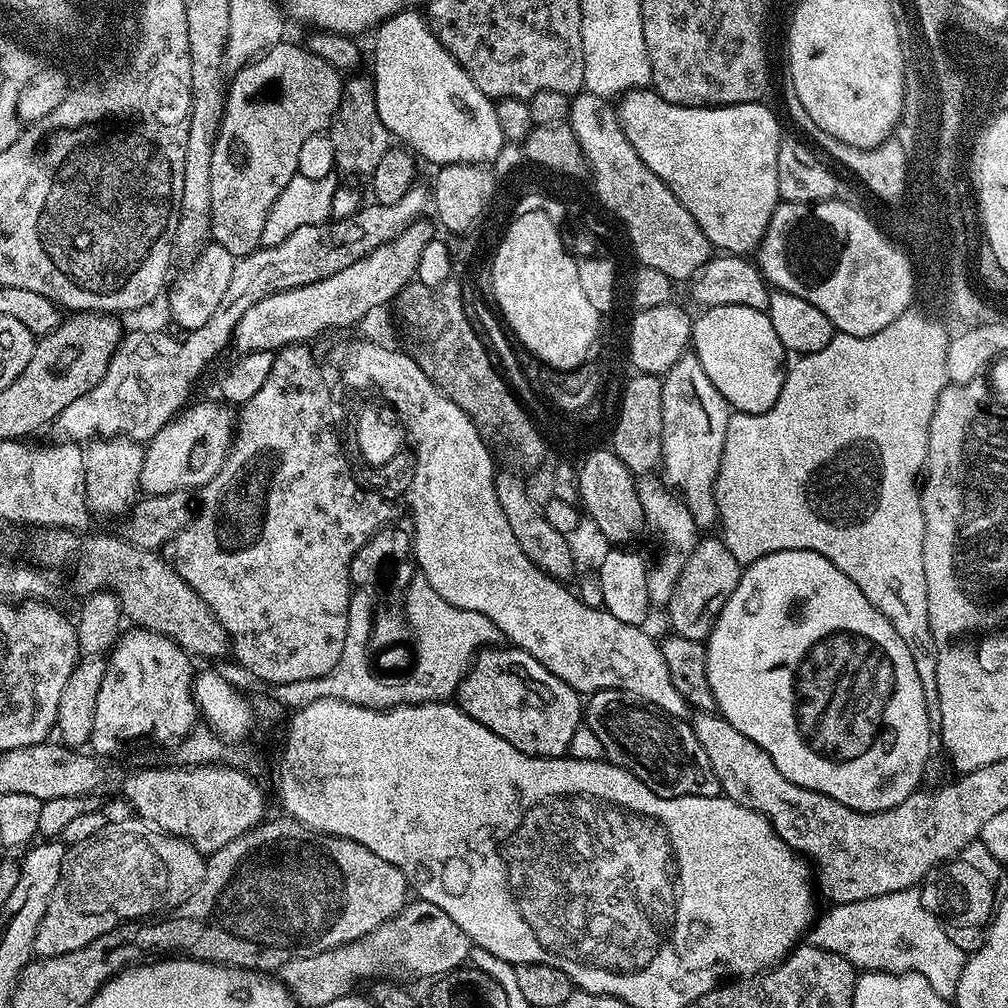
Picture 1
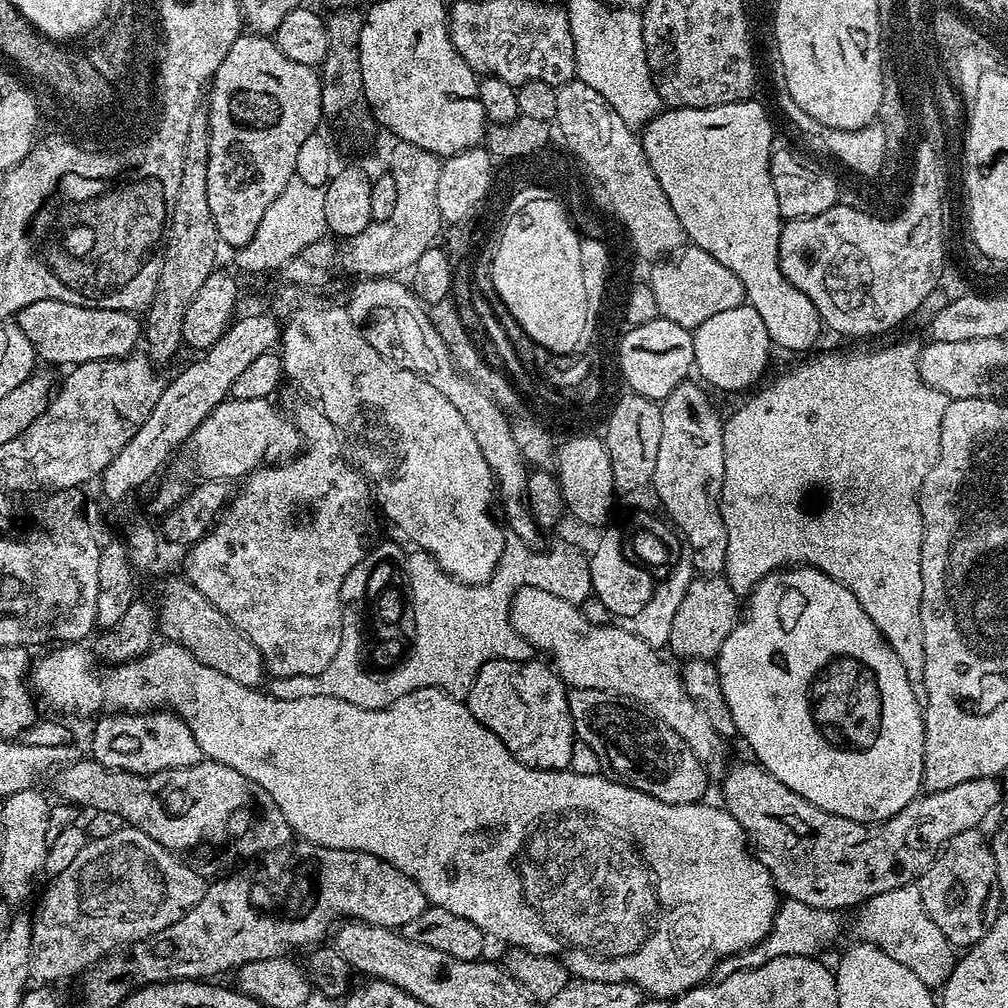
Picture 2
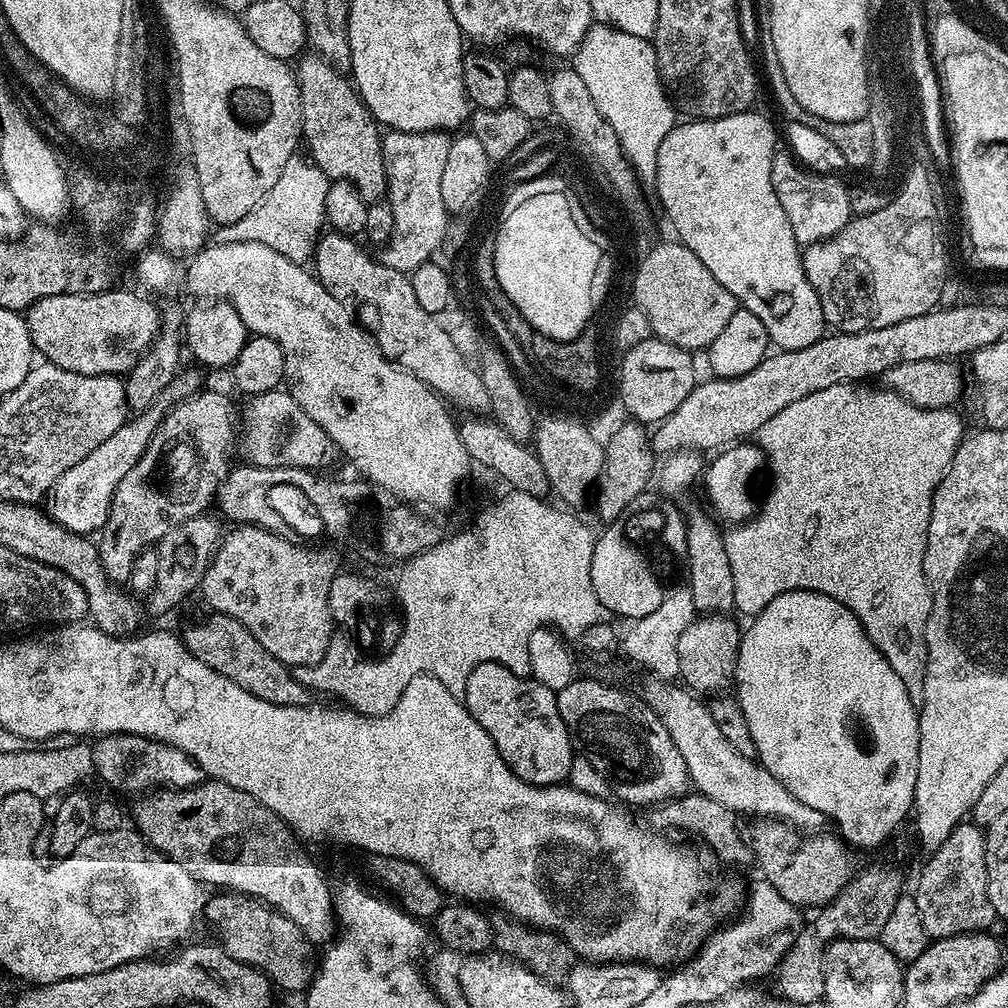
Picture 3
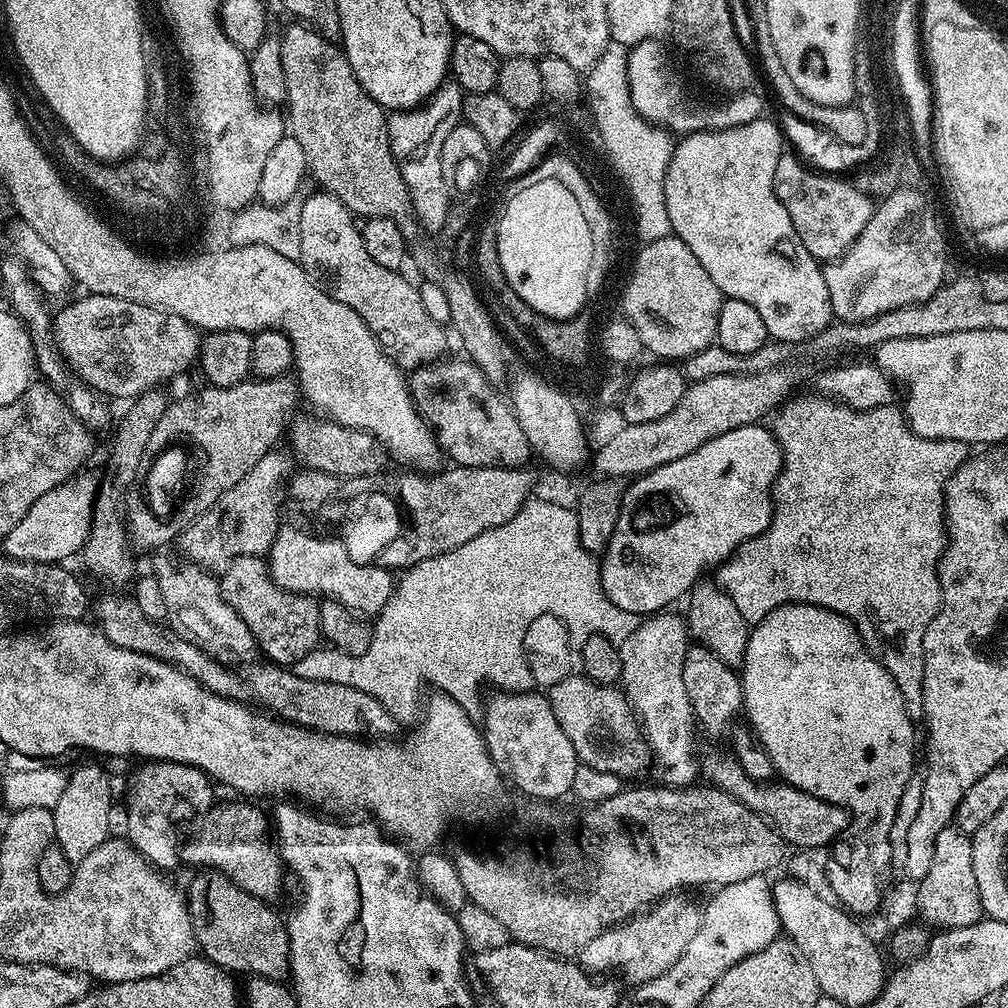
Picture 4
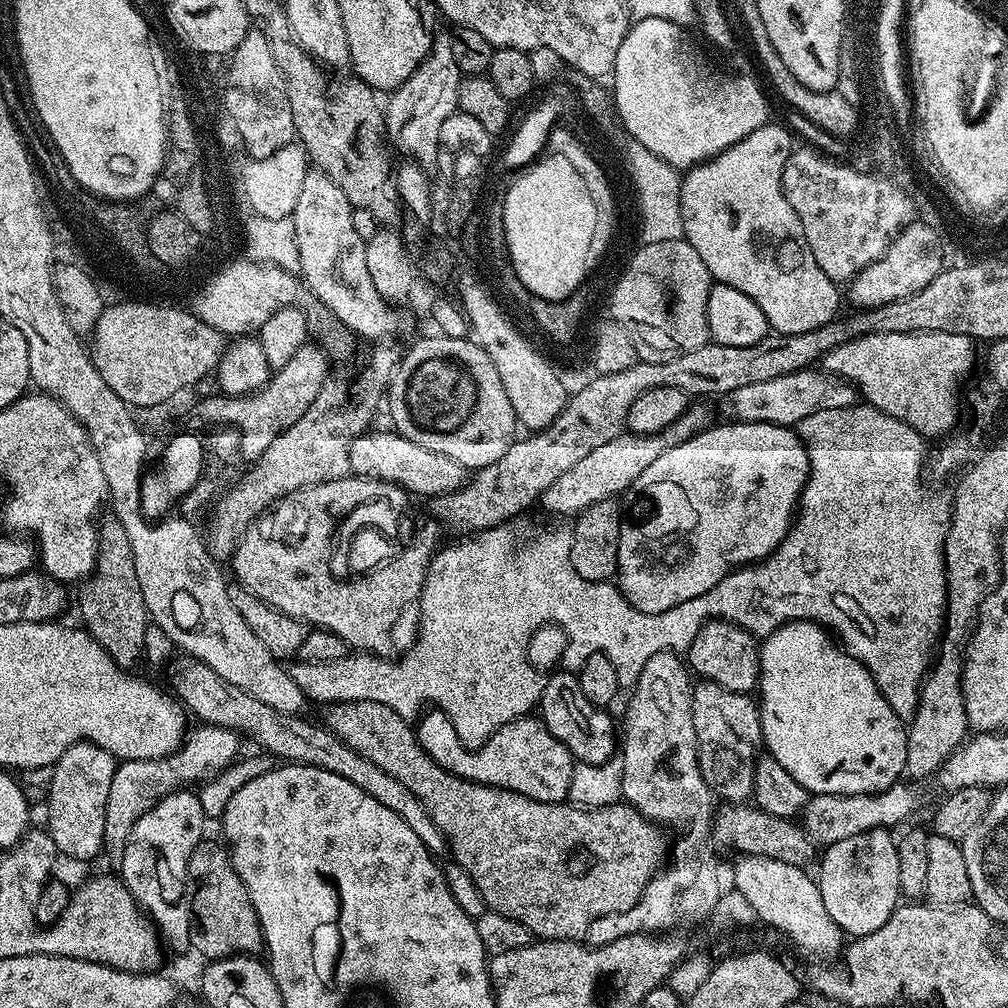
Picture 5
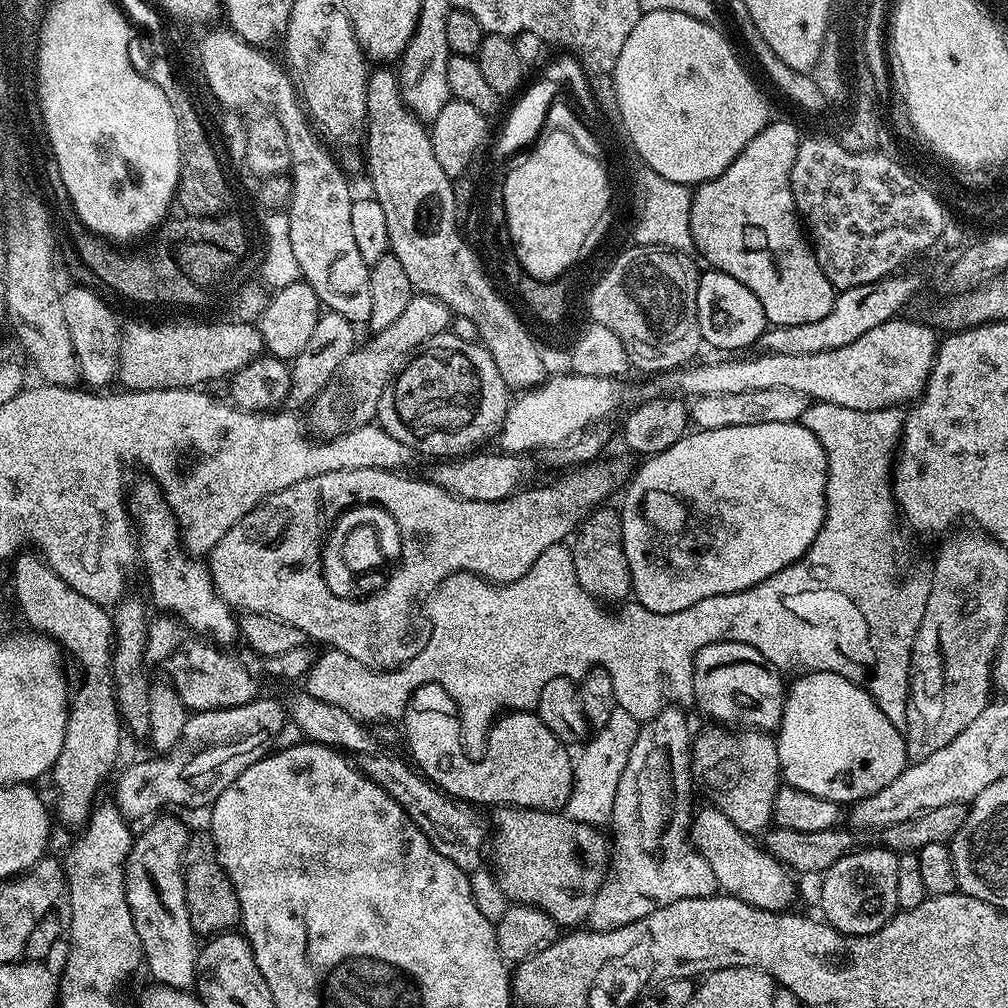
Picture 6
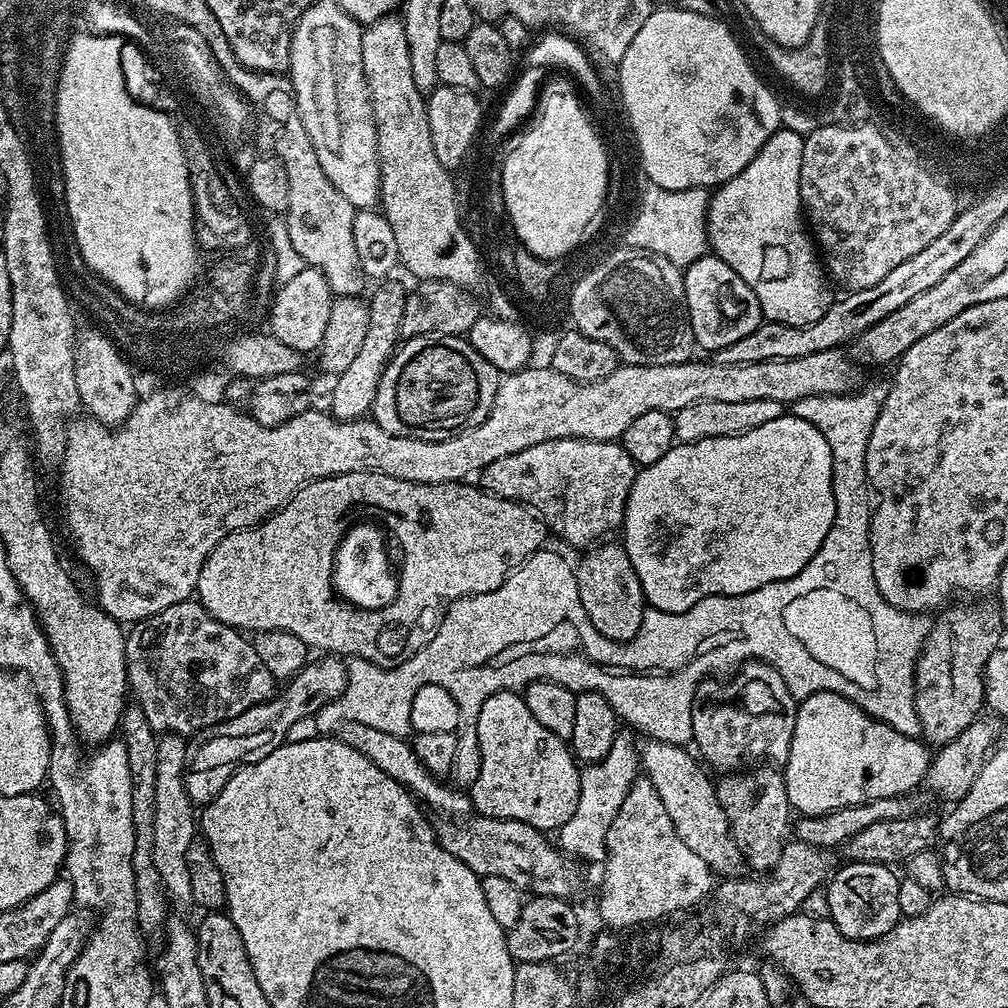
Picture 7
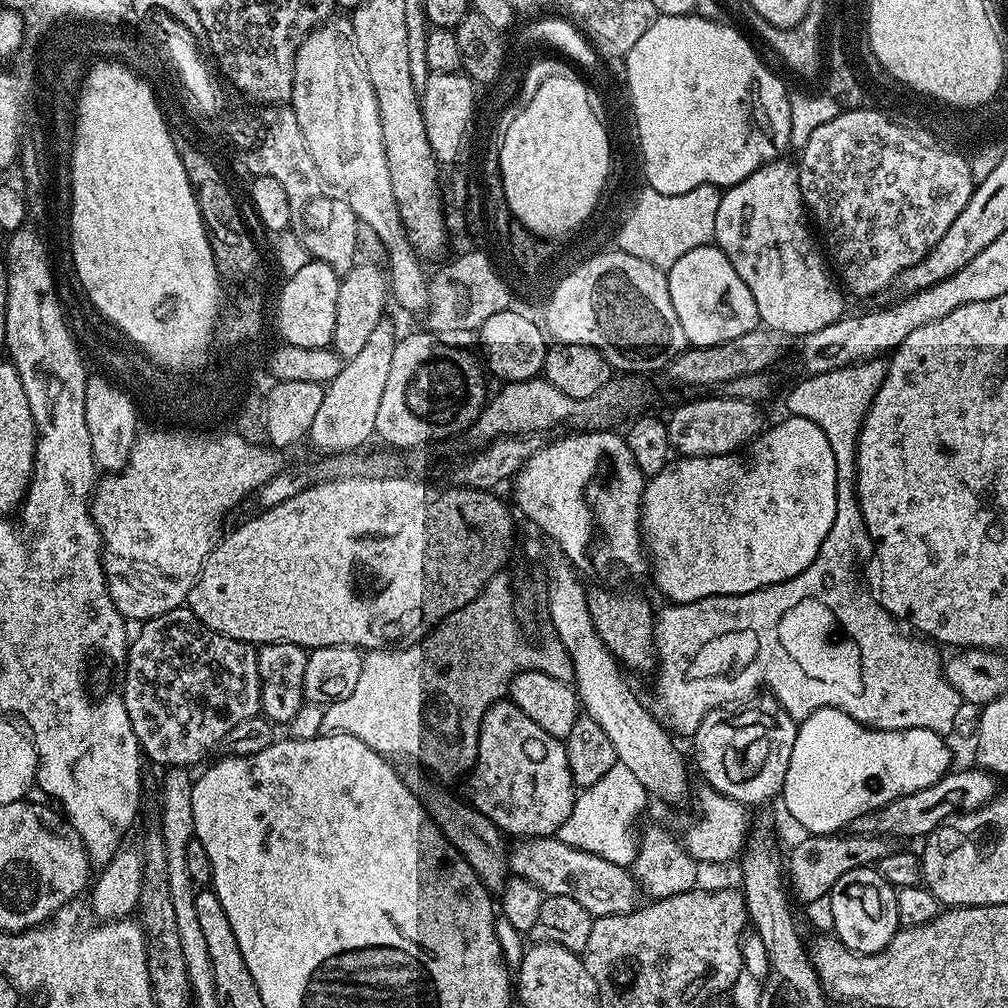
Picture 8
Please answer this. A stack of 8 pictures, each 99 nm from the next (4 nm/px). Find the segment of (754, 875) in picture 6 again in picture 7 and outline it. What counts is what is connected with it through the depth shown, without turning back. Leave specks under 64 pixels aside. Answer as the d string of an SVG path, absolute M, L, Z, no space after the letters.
M653 739L647 743L645 748L643 745L639 749L638 764L654 790L658 790L658 798L662 798L666 814L670 814L670 822L674 822L678 838L682 838L682 842L686 842L686 846L690 846L690 850L694 850L694 854L698 854L698 858L702 858L702 862L706 862L717 877L739 877L746 865L732 831L728 829L728 819L716 797L713 777L707 776L709 773L702 767L701 761L691 751L688 753L687 747Z

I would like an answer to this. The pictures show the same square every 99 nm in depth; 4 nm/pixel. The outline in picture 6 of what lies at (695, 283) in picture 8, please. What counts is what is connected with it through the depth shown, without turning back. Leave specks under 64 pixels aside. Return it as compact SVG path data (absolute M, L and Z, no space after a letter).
M704 270L698 286L698 326L700 339L707 347L709 344L712 348L721 348L724 351L721 353L736 354L739 348L755 345L769 323L762 310L762 302L758 302L758 298L738 282L738 278L730 278L730 274L715 270Z

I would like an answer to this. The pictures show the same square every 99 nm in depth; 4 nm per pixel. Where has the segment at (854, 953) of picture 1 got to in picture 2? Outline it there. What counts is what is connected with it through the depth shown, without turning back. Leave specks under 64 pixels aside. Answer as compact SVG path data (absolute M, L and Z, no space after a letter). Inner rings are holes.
M919 883L898 886L898 890L886 890L886 894L878 894L865 900L855 913L854 930L865 944L873 944L878 950L890 954L894 962L902 962L902 966L910 966L918 978L933 990L943 988L950 978L958 959L957 949L934 926L934 918L926 914L926 906L922 906L922 894ZM783 899L776 909L775 918L772 920L771 930L754 947L733 956L725 957L716 965L715 977L729 977L738 969L757 968L764 965L771 958L788 956L813 957L822 946L826 946L838 934L839 915L821 908L813 908L796 899Z

